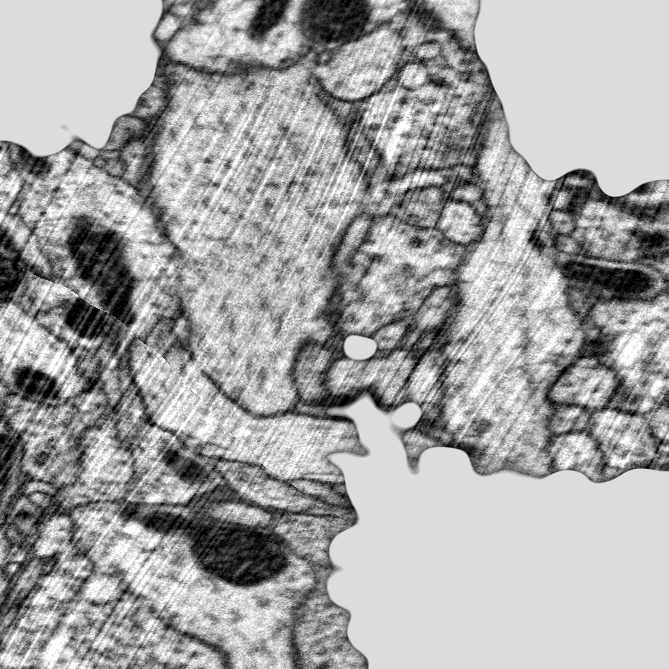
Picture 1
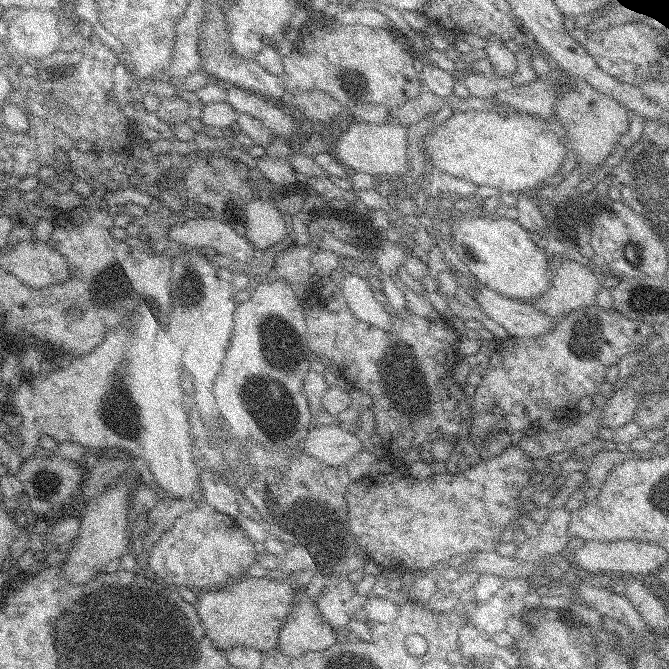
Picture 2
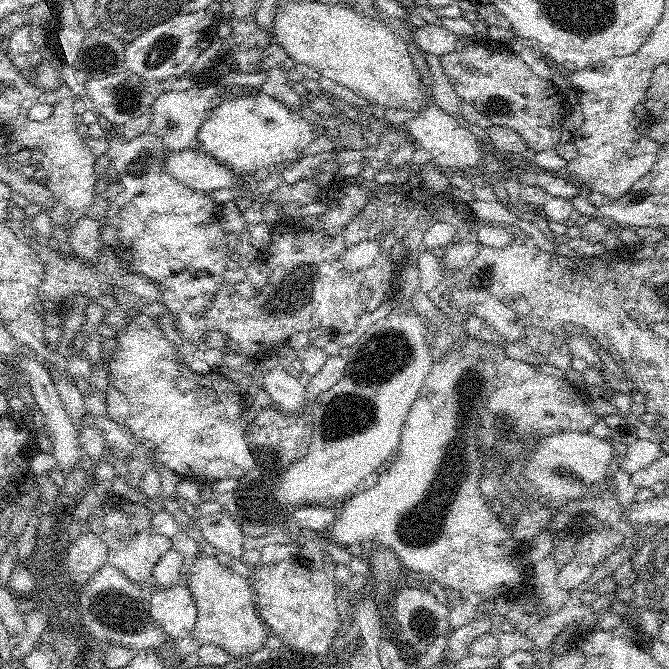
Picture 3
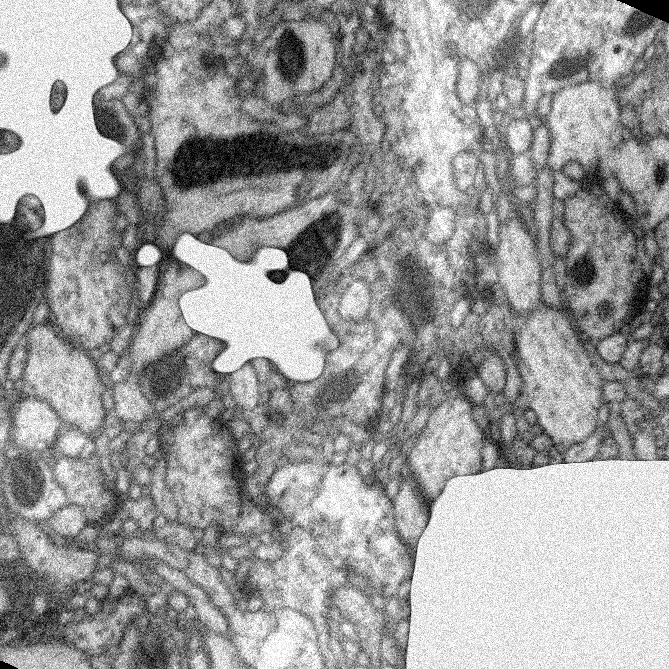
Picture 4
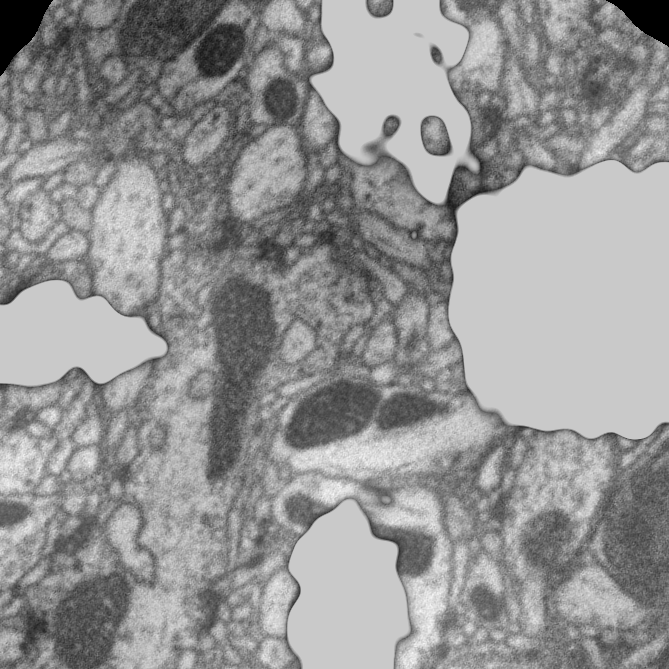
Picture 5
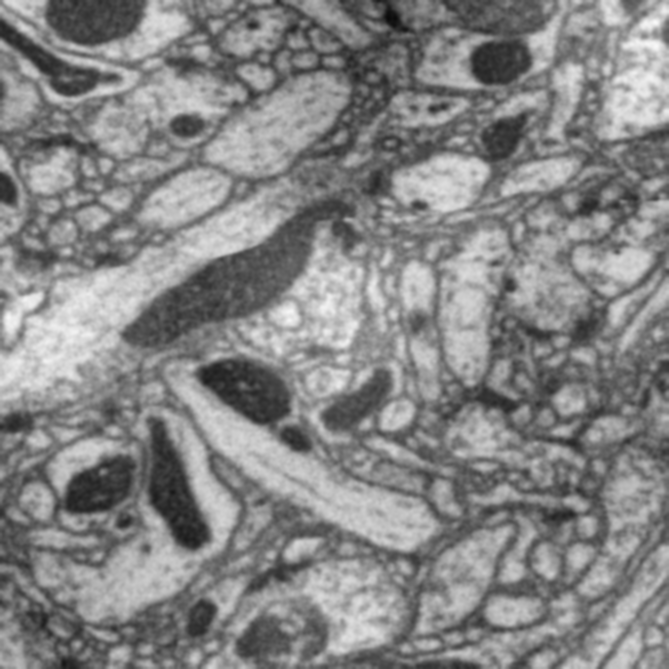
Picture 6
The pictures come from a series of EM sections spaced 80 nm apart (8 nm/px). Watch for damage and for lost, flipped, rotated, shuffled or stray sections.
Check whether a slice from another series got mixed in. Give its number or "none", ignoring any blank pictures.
1

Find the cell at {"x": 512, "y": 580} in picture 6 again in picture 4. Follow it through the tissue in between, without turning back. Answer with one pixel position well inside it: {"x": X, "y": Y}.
{"x": 74, "y": 444}

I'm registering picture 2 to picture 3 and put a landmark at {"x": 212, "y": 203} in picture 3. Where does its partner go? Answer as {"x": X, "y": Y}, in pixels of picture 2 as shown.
{"x": 508, "y": 344}

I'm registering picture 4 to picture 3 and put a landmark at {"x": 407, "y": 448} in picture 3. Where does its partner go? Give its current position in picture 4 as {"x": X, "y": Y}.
{"x": 248, "y": 213}

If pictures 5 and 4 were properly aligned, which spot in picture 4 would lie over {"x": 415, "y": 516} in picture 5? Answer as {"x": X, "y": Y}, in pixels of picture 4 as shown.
{"x": 199, "y": 197}

